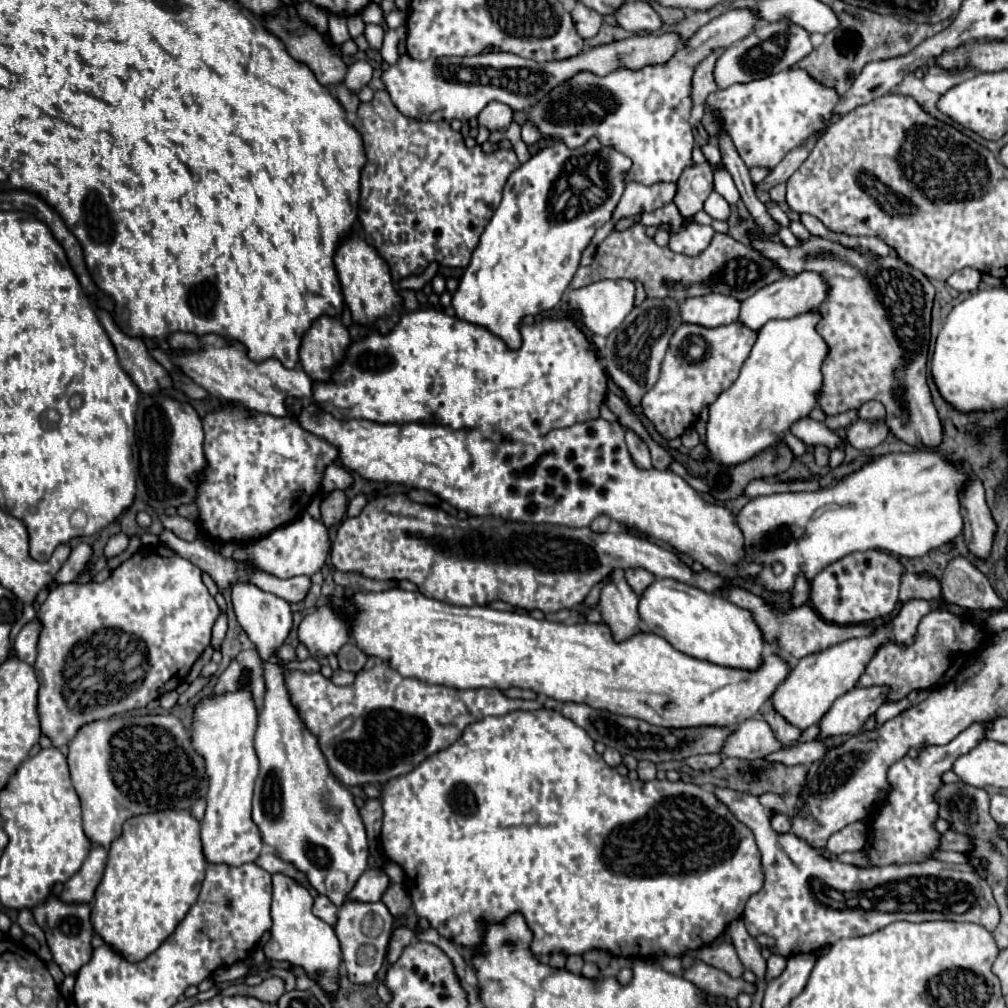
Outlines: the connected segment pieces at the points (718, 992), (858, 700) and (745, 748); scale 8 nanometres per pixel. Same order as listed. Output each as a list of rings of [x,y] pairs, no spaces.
[[[695,963],[693,967],[683,971],[683,977],[695,987],[699,987],[701,991],[715,997],[725,997],[725,999],[737,999],[739,993],[755,995],[757,991],[755,983],[747,983],[741,977],[733,979],[725,971],[719,971],[707,963]]]
[[[855,687],[835,699],[831,709],[823,715],[819,725],[817,741],[835,735],[853,735],[859,727],[881,707],[887,699],[887,687]]]
[[[763,719],[743,721],[731,731],[721,747],[723,755],[739,759],[763,759],[773,751],[781,751],[781,743]]]

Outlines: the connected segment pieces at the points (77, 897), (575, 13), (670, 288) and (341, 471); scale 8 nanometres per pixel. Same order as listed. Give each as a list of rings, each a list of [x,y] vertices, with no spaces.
[[[95,847],[85,859],[83,867],[65,883],[59,899],[65,903],[91,903],[95,889],[103,877],[107,863],[107,849]]]
[[[575,3],[575,7],[571,9],[571,17],[573,17],[573,23],[575,23],[575,31],[587,39],[587,37],[593,37],[597,35],[603,19],[597,11],[591,11],[589,7],[583,7],[583,3]]]
[[[635,223],[625,231],[613,229],[597,247],[593,263],[577,269],[569,289],[579,289],[601,279],[627,279],[643,283],[647,297],[671,297],[675,301],[683,301],[687,297],[721,293],[743,301],[779,277],[783,277],[783,273],[769,259],[725,233],[715,233],[711,245],[701,255],[687,257],[673,253],[669,247],[659,247],[653,237],[647,235],[643,223]]]
[[[329,465],[329,467],[325,469],[323,489],[325,489],[327,493],[331,493],[331,491],[335,491],[335,489],[345,491],[345,489],[349,489],[351,485],[353,485],[353,477],[351,477],[351,473],[349,473],[345,467],[341,467],[341,465]]]

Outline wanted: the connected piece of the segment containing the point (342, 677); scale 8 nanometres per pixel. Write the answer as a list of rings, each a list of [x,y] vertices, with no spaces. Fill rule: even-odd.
[[[341,669],[333,671],[333,675],[331,675],[331,683],[335,683],[335,685],[351,685],[353,681],[355,681],[355,673],[347,673]]]

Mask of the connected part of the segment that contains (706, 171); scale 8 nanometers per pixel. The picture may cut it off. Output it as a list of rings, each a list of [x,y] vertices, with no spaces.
[[[709,163],[693,165],[683,171],[677,181],[677,193],[673,203],[683,215],[683,223],[691,223],[693,215],[703,209],[705,199],[713,191],[713,169]]]

